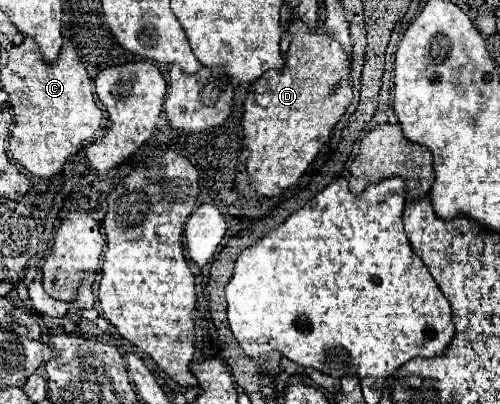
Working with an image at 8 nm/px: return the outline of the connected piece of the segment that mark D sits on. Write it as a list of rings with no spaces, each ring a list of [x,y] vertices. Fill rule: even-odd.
[[[299,20],[289,26],[289,32],[293,34],[293,42],[285,54],[285,66],[281,70],[269,70],[261,78],[257,78],[251,84],[245,100],[243,142],[251,152],[247,174],[259,196],[275,196],[293,186],[299,176],[306,173],[307,166],[313,162],[321,146],[329,140],[335,124],[341,120],[353,100],[351,58],[345,54],[343,46],[326,33],[307,30],[307,26]]]

